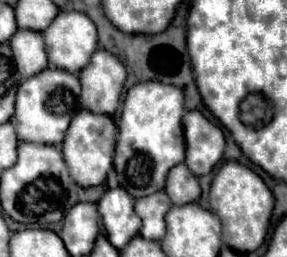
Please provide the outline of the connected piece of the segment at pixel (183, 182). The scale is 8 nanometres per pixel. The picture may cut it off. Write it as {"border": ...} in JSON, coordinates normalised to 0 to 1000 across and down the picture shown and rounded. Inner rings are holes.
{"border":[[[617,642],[582,681],[582,728],[575,728],[589,774],[603,798],[652,798],[679,790],[700,767],[700,728],[679,681],[652,658],[652,642]]]}

